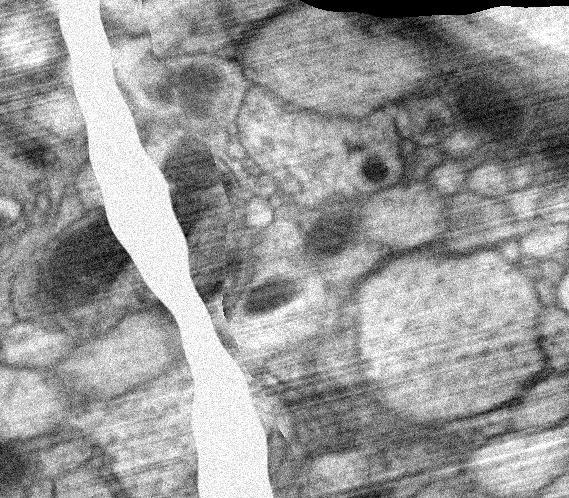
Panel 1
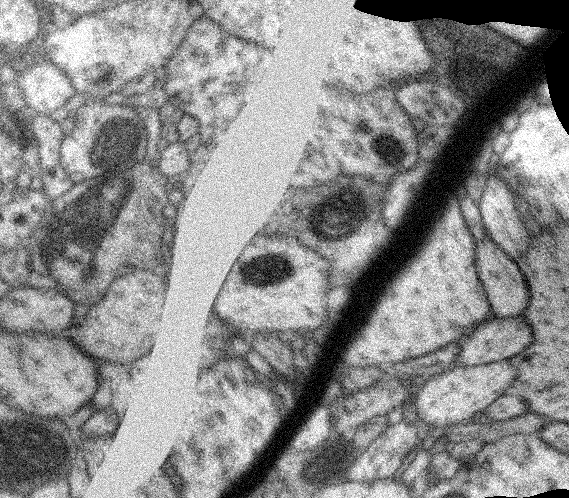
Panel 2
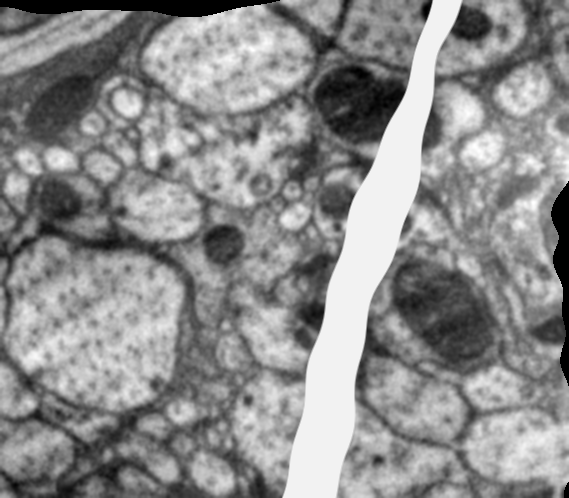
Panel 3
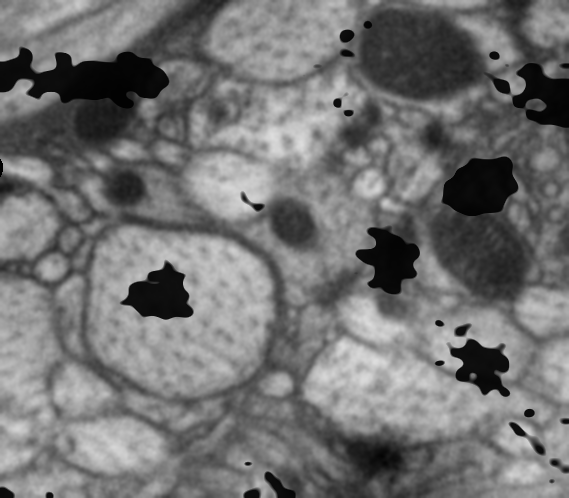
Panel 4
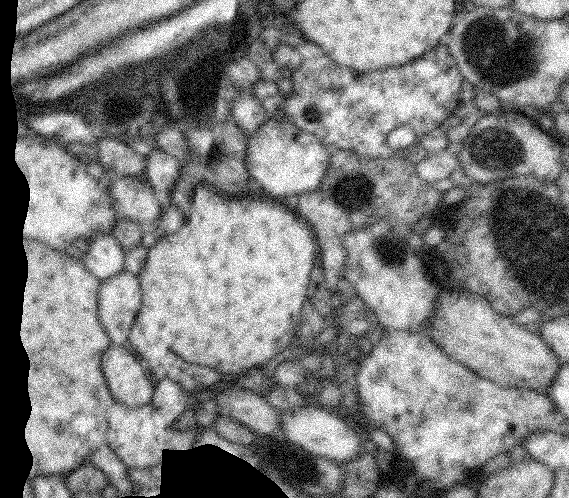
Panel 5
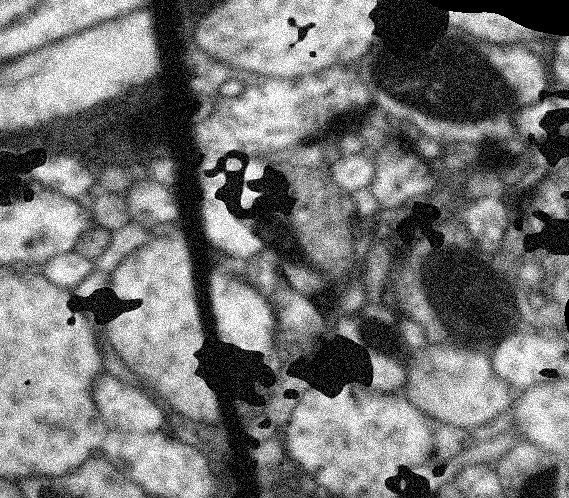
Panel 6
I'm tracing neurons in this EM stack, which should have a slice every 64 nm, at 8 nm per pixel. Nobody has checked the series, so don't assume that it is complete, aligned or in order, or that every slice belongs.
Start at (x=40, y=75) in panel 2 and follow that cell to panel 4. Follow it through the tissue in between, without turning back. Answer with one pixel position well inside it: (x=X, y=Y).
(x=516, y=85)

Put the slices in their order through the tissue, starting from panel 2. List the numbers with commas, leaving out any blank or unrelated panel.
2, 1, 5, 3, 4, 6

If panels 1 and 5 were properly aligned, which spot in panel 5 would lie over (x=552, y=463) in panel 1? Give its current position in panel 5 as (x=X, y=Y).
(x=111, y=431)

